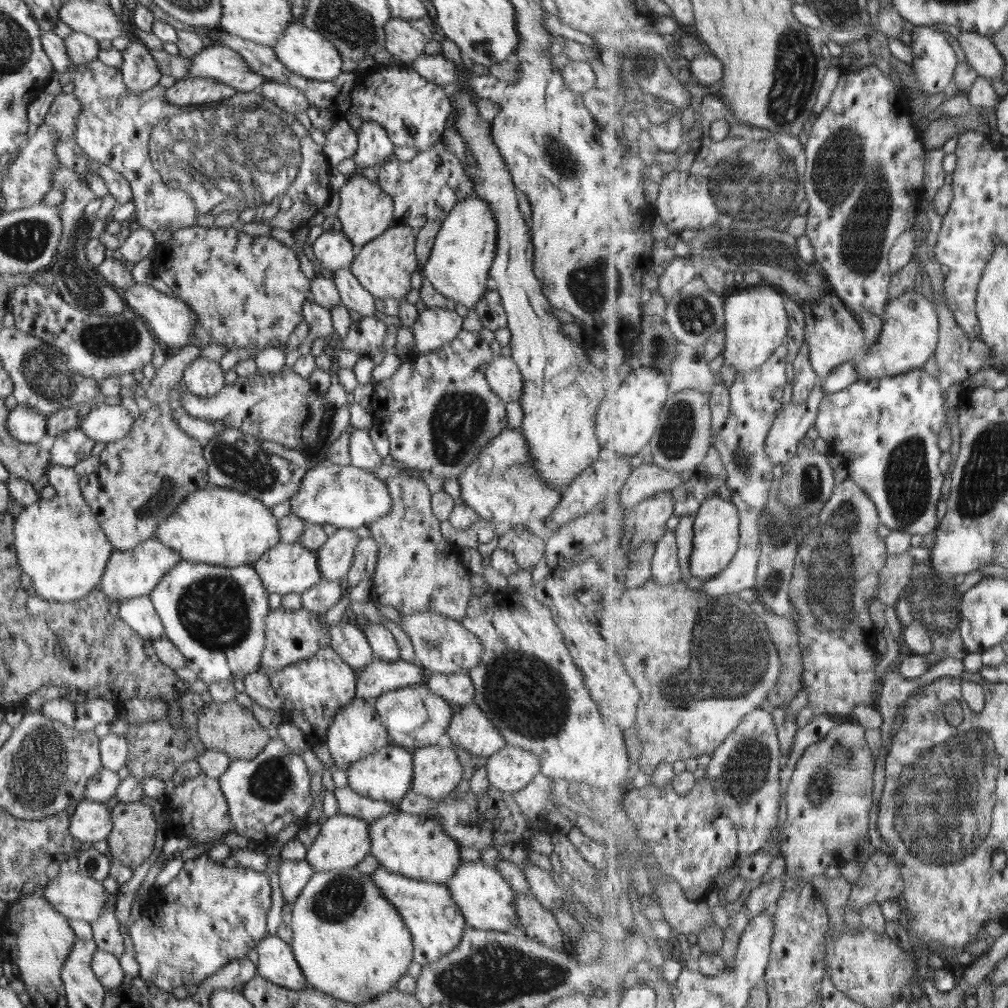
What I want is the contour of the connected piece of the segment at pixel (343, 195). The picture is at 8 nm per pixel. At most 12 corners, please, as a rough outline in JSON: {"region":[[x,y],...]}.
{"region":[[357,173],[336,216],[359,249],[394,225],[394,204]]}

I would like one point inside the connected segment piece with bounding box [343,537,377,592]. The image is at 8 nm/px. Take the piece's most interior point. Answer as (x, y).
(363, 567)

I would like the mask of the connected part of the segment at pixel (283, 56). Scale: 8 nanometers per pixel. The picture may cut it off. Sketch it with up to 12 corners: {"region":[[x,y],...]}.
{"region":[[299,19],[272,48],[291,74],[343,73],[336,46]]}

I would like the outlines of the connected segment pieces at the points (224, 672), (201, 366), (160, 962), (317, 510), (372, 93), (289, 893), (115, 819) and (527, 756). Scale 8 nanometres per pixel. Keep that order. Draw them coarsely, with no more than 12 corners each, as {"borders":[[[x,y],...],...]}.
{"borders":[[[180,561],[149,594],[206,686],[260,670],[251,565]],[[198,356],[183,379],[192,395],[212,398],[225,386],[219,362]],[[187,859],[132,922],[139,974],[200,985],[269,935],[267,873]],[[360,468],[308,469],[290,498],[308,523],[357,529],[391,509],[384,481]],[[386,64],[352,91],[349,114],[396,146],[427,151],[452,110],[441,85]],[[306,859],[282,861],[278,874],[286,903],[295,902],[314,870]],[[113,803],[111,854],[134,870],[155,850],[157,817]],[[506,745],[488,756],[489,784],[518,792],[540,759]]]}

